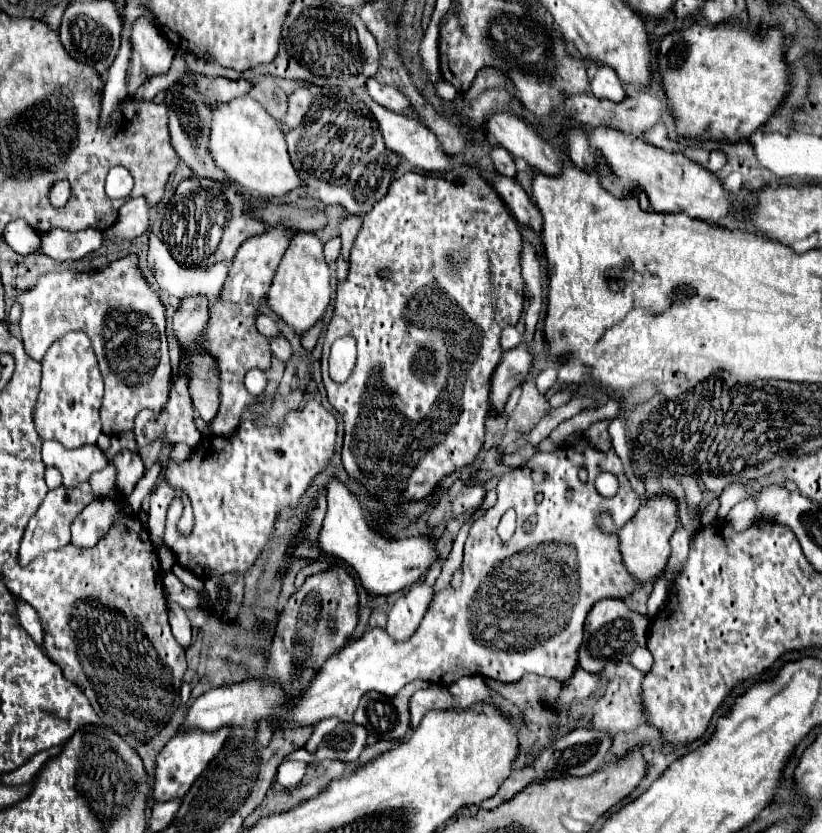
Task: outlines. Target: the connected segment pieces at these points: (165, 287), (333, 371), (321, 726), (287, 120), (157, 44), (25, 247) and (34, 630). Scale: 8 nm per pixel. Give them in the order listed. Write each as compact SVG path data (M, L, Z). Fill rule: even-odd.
M154 235L150 237L148 247L148 267L154 273L160 293L178 299L186 295L206 295L210 303L218 299L228 273L226 263L216 263L206 271L184 269L174 261L168 247Z
M342 337L332 343L330 351L330 377L336 383L344 383L356 365L356 341Z
M330 717L330 719L326 719L326 721L320 721L320 723L314 727L314 733L312 733L312 737L308 739L308 743L306 743L304 747L310 749L310 751L314 751L314 749L318 747L318 743L320 743L338 723L340 723L338 717Z
M298 87L292 95L288 95L288 113L284 117L284 125L288 129L296 129L302 121L306 111L310 109L314 95L306 87Z
M138 19L132 31L132 63L128 81L130 97L148 77L164 75L170 69L172 57L174 47L166 41L166 35L146 19Z
M16 219L6 225L4 241L20 255L30 255L40 251L40 235L30 233L30 227L24 225L22 219Z
M18 599L18 617L22 627L32 635L32 639L36 641L36 645L42 647L42 625L38 621L38 613L34 613L34 609L30 605L26 605L24 601Z

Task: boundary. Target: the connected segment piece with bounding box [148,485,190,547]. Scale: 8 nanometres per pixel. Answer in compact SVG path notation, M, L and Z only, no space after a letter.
M164 485L164 491L154 491L154 493L150 495L148 531L150 531L150 539L152 539L154 547L158 547L158 539L162 539L166 509L168 509L168 505L170 505L170 501L172 501L174 497L180 497L182 503L190 503L190 499L186 497L186 493L182 493L180 489L174 489L172 485Z

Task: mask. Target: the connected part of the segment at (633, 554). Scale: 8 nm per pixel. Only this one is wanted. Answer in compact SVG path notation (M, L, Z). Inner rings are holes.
M666 495L654 497L646 505L642 505L638 509L638 513L622 529L617 529L613 525L607 512L601 514L598 518L598 525L602 531L616 534L620 539L622 561L624 561L628 573L634 575L634 581L638 581L640 585L650 583L664 573L664 567L666 567L668 557L670 557L670 537L676 529L676 523L678 523L676 501L672 497L666 497Z

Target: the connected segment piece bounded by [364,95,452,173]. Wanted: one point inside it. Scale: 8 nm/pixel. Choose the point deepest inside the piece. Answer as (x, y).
(403, 135)

